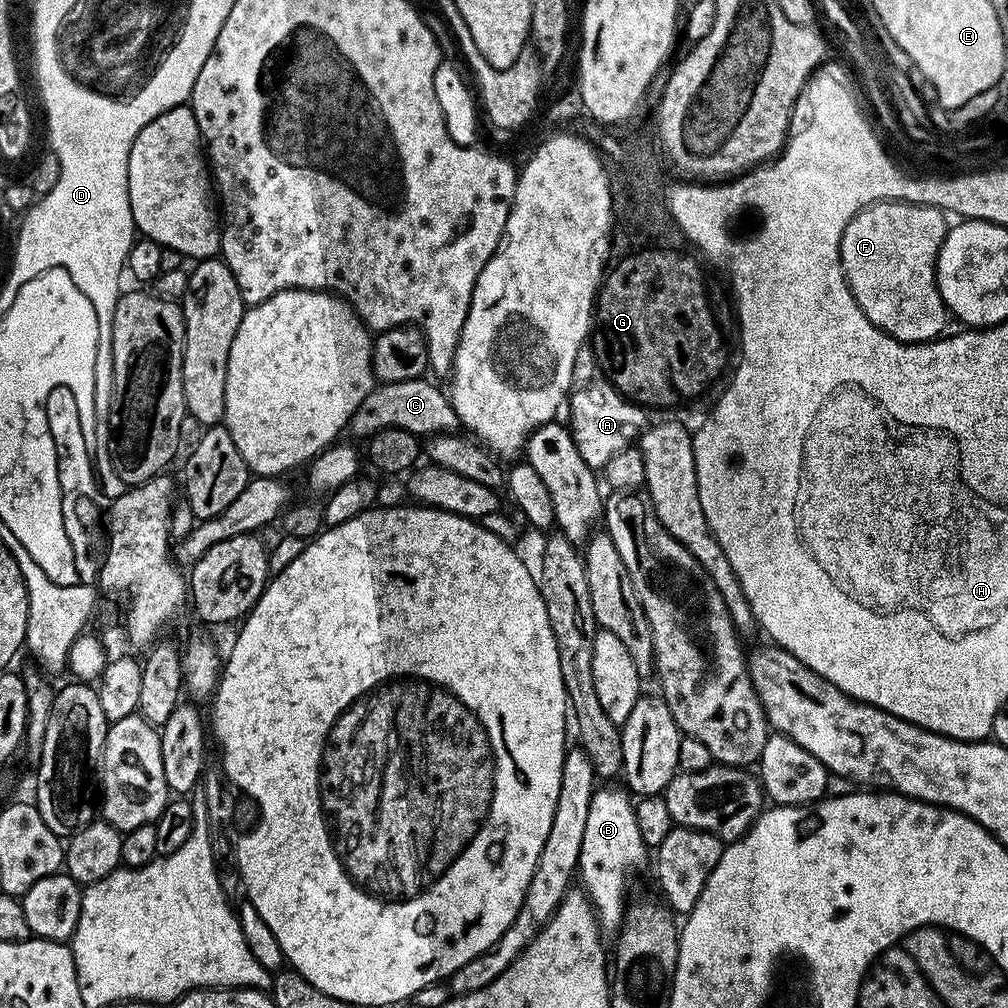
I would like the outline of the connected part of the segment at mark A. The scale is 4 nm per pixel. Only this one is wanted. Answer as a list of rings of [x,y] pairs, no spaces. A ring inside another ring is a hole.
[[[589,382],[571,393],[566,404],[566,424],[574,438],[574,446],[578,446],[578,454],[582,454],[582,462],[593,470],[603,470],[610,458],[637,443],[640,433],[646,428],[645,409],[625,398],[611,384],[596,383]]]

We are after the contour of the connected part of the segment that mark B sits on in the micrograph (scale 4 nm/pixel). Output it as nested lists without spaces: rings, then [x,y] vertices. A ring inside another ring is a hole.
[[[616,786],[597,787],[592,794],[590,814],[586,814],[586,834],[582,834],[582,850],[578,865],[579,883],[580,880],[584,883],[581,884],[583,891],[588,893],[588,899],[592,901],[592,906],[596,910],[596,919],[600,921],[600,927],[605,933],[615,933],[619,929],[624,921],[626,901],[629,899],[628,887],[631,886],[632,879],[650,864],[650,850],[642,842],[642,834],[638,831],[633,797],[623,787],[620,787],[621,789],[612,787]]]

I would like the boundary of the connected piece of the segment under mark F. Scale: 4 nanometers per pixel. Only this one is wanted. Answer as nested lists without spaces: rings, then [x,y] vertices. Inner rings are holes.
[[[876,201],[855,215],[842,234],[840,264],[859,308],[872,325],[905,344],[937,339],[950,320],[936,280],[937,256],[950,227],[946,219],[940,208]]]

